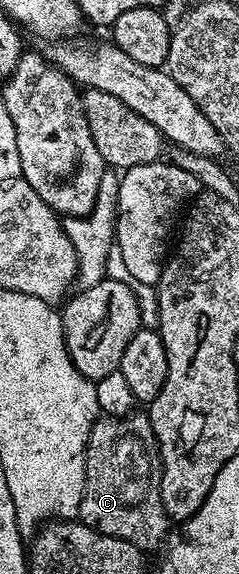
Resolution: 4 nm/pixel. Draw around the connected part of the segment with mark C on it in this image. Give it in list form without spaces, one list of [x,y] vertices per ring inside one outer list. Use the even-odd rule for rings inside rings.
[[[138,413],[102,416],[95,422],[86,445],[86,487],[80,500],[78,518],[96,532],[128,540],[128,544],[136,544],[136,548],[143,552],[151,552],[154,549],[157,551],[167,541],[172,522],[167,518],[166,509],[160,500],[162,458],[158,455],[158,441],[152,432],[149,417],[145,413]]]

